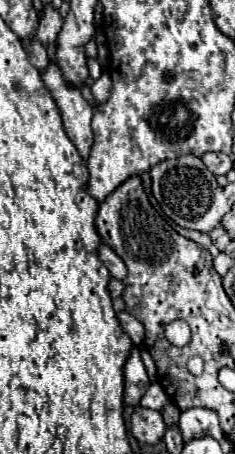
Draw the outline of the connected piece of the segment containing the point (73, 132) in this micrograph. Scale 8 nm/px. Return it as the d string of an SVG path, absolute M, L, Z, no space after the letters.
M53 62L49 64L49 68L45 70L45 74L41 78L43 78L45 86L53 94L53 98L55 98L59 110L61 110L67 136L77 146L81 158L87 160L91 146L95 142L95 136L93 136L93 130L91 130L93 108L83 100L83 96L77 88L71 88L61 78L61 72Z

